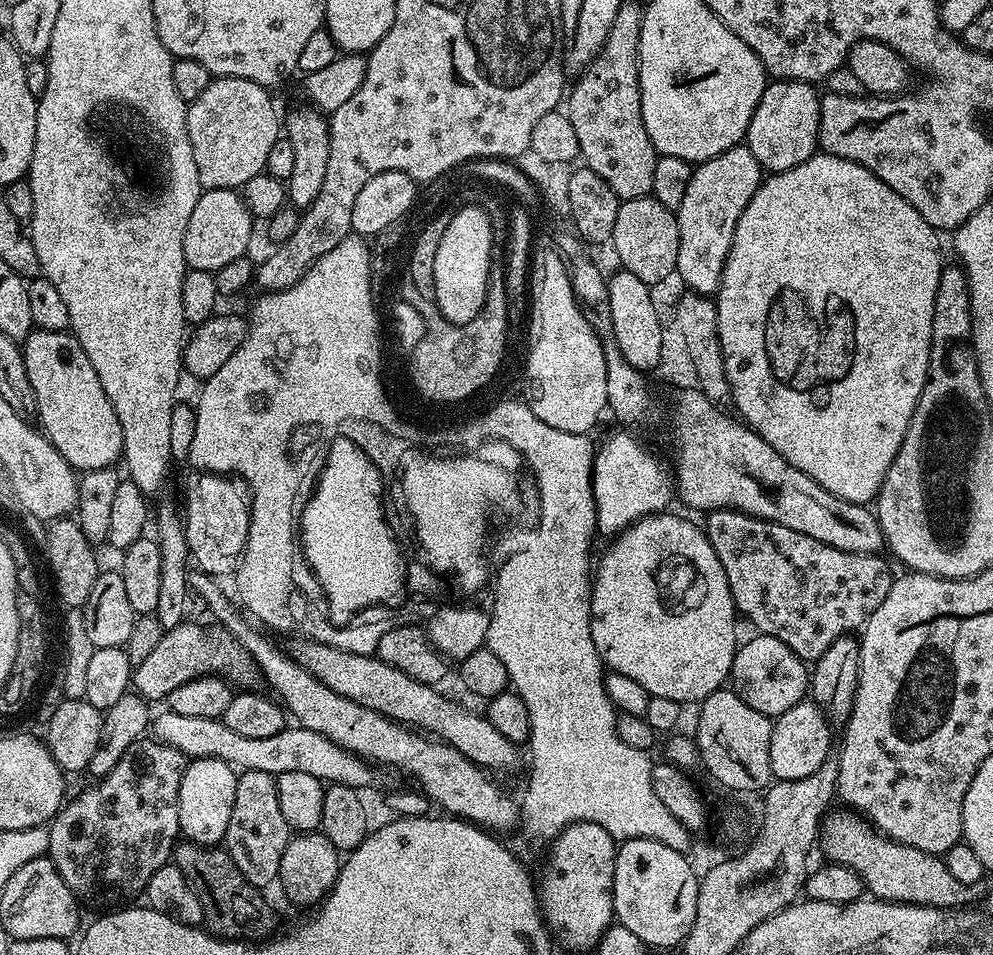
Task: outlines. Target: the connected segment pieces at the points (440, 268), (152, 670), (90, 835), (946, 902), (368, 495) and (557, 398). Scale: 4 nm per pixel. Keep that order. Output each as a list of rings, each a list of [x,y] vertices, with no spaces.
[[[479,206],[459,208],[438,243],[434,261],[434,306],[445,316],[449,324],[465,324],[482,310],[488,293],[492,248],[490,218]]]
[[[185,622],[167,629],[158,647],[143,662],[135,665],[132,688],[136,695],[149,702],[164,702],[178,686],[203,676],[221,677],[240,690],[255,689],[255,684],[260,684],[262,677],[251,654],[226,629],[211,627]]]
[[[155,738],[141,739],[134,746],[130,746],[130,750],[126,750],[126,754],[122,754],[122,758],[118,758],[118,766],[114,766],[114,770],[110,770],[108,776],[103,777],[93,788],[88,788],[85,792],[80,792],[76,797],[69,799],[64,807],[56,814],[56,819],[51,821],[48,833],[50,834],[50,842],[48,843],[48,851],[46,853],[48,859],[54,862],[54,866],[58,870],[58,874],[62,874],[62,882],[66,882],[66,886],[70,886],[70,890],[81,901],[84,900],[124,900],[120,902],[128,902],[131,896],[136,896],[147,889],[150,878],[154,878],[154,870],[158,870],[162,865],[169,863],[173,859],[174,849],[181,839],[180,819],[178,818],[178,790],[182,786],[182,774],[186,767],[186,757],[178,750],[174,750],[174,746],[162,744]]]
[[[835,810],[829,811],[827,815],[823,817],[822,823],[819,828],[819,837],[818,837],[818,848],[824,851],[823,859],[825,861],[834,863],[834,864],[844,864],[848,868],[854,869],[858,875],[860,875],[861,880],[864,881],[865,889],[875,899],[878,900],[889,900],[890,902],[902,902],[903,904],[925,904],[926,906],[930,906],[931,908],[946,908],[949,910],[959,909],[961,906],[967,905],[964,904],[968,899],[971,898],[973,889],[969,887],[969,885],[963,884],[962,882],[958,882],[958,878],[954,878],[950,875],[950,870],[946,870],[946,866],[944,865],[943,859],[939,856],[931,856],[930,854],[926,854],[922,850],[918,850],[914,846],[906,846],[905,844],[900,844],[896,840],[891,840],[889,836],[885,836],[884,833],[876,831],[875,828],[872,827],[871,823],[867,819],[861,818],[856,814],[848,814],[852,816],[839,816]]]
[[[347,434],[328,441],[328,456],[324,459],[324,468],[320,471],[320,478],[316,484],[320,488],[320,496],[312,500],[312,508],[308,508],[308,520],[303,520],[304,528],[308,528],[308,556],[312,556],[312,564],[316,572],[320,572],[320,580],[324,580],[324,588],[328,588],[328,596],[332,596],[332,616],[336,620],[348,620],[348,616],[359,617],[367,608],[375,604],[391,606],[400,596],[400,564],[396,564],[396,544],[392,544],[392,536],[388,536],[388,528],[384,528],[384,520],[380,520],[380,480],[378,479],[378,466],[350,442]]]
[[[559,251],[544,252],[540,257],[533,259],[530,264],[530,324],[532,320],[532,333],[530,340],[536,343],[536,351],[532,353],[531,362],[531,400],[532,404],[528,408],[534,410],[534,414],[538,414],[538,418],[542,418],[542,422],[546,422],[546,426],[554,426],[554,430],[566,430],[570,434],[588,434],[593,430],[592,427],[600,420],[600,415],[605,415],[608,399],[606,398],[606,382],[604,375],[606,374],[606,358],[602,354],[602,346],[600,339],[594,334],[594,330],[590,326],[590,322],[586,322],[583,312],[580,310],[579,304],[576,302],[576,295],[572,292],[572,284],[568,281],[568,268],[564,264],[564,257]]]

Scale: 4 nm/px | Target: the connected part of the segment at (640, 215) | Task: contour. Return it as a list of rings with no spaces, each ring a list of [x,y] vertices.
[[[643,196],[642,198],[630,198],[620,202],[618,218],[614,218],[614,230],[610,241],[610,248],[616,251],[616,256],[620,259],[619,267],[625,272],[634,274],[634,278],[642,278],[642,282],[649,286],[657,286],[669,275],[675,273],[676,263],[678,262],[678,222],[676,221],[675,211],[662,202],[658,202],[655,196]]]

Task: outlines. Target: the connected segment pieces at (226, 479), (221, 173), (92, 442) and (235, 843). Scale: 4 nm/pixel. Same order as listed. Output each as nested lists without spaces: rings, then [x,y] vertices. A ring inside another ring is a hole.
[[[189,471],[184,480],[182,515],[186,542],[195,567],[215,578],[231,577],[240,567],[252,517],[252,497],[247,484],[232,474]]]
[[[217,76],[206,86],[206,90],[194,102],[188,105],[186,130],[190,134],[190,146],[194,150],[194,162],[198,166],[198,182],[201,189],[234,188],[243,189],[250,178],[266,169],[266,158],[270,158],[270,149],[282,136],[282,116],[276,113],[276,104],[267,87],[246,78]]]
[[[36,328],[23,340],[22,351],[26,378],[30,378],[30,386],[34,390],[39,427],[58,454],[62,454],[68,465],[80,474],[113,467],[124,455],[122,425],[118,422],[118,414],[114,414],[114,406],[110,406],[110,398],[106,398],[106,390],[102,390],[102,382],[98,382],[98,374],[94,374],[94,366],[90,366],[90,358],[86,358],[86,350],[82,350],[71,331]]]
[[[262,770],[240,772],[236,777],[234,810],[222,844],[230,858],[234,858],[234,866],[242,870],[246,882],[261,890],[267,889],[267,884],[275,885],[282,866],[282,854],[289,839],[290,829],[278,806],[276,777]]]

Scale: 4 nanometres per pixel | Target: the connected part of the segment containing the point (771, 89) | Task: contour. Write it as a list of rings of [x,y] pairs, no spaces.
[[[779,78],[773,79],[765,87],[762,98],[750,118],[746,137],[746,146],[754,154],[754,158],[758,158],[761,169],[767,170],[769,173],[790,170],[794,166],[806,162],[806,158],[810,158],[817,151],[820,138],[820,102],[822,96],[821,93],[816,93],[812,88],[815,87],[806,80],[781,80]]]

